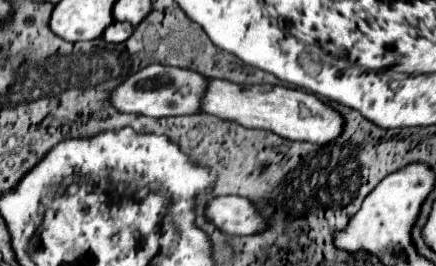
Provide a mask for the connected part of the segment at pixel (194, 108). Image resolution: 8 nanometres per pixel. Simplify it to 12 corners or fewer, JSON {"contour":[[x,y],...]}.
{"contour":[[150,64],[108,96],[124,114],[200,112],[204,76]]}

